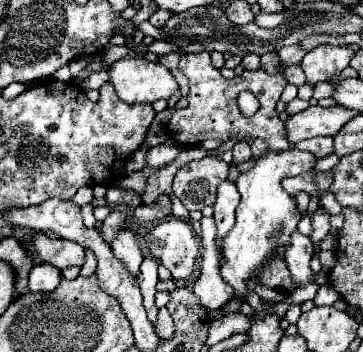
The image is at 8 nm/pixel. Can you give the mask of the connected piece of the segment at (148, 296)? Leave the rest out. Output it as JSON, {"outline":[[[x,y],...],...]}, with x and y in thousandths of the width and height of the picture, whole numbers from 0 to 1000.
{"outline":[[[399,724],[399,730],[394,730],[394,747],[388,747],[388,770],[383,770],[383,781],[377,781],[388,832],[394,832],[394,866],[399,866],[399,878],[405,878],[405,901],[410,901],[410,912],[416,912],[421,923],[427,923],[427,912],[433,912],[435,892],[435,875],[427,872],[433,759],[438,759],[433,736]]]}

